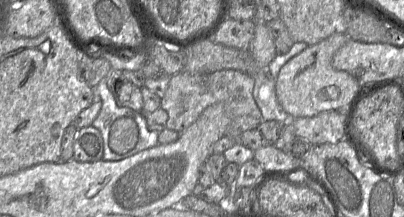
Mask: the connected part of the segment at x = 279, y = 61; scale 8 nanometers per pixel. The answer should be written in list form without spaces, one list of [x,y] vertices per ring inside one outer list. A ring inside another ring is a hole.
[[[294,42],[289,52],[277,54],[266,69],[261,69],[254,76],[255,87],[253,97],[264,121],[289,123],[290,116],[284,111],[277,100],[275,91],[276,78],[282,66],[307,47],[308,45],[304,42]]]

